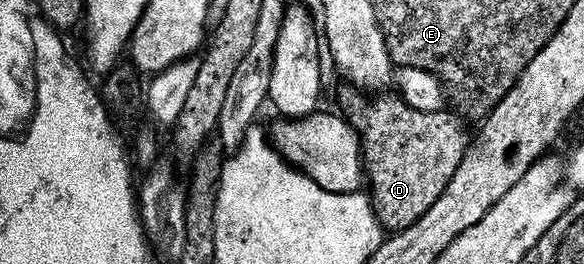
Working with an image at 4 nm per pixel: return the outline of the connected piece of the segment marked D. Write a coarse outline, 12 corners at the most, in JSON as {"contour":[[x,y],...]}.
{"contour":[[356,87],[363,137],[381,226],[415,226],[447,190],[471,134],[451,110]]}

